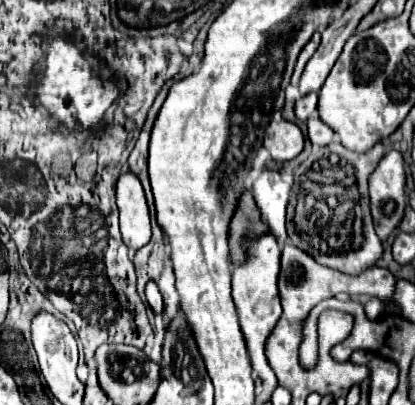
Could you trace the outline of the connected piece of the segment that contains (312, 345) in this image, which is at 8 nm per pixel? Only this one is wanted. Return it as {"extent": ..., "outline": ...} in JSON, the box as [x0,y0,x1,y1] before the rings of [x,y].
{"extent":[300,298,342,370],"outline":[[[330,298],[330,300],[322,300],[318,306],[312,308],[304,324],[304,340],[300,344],[300,362],[304,368],[310,370],[318,362],[318,316],[326,308],[338,308],[338,306],[342,306],[342,302],[338,302],[336,298]]]}

